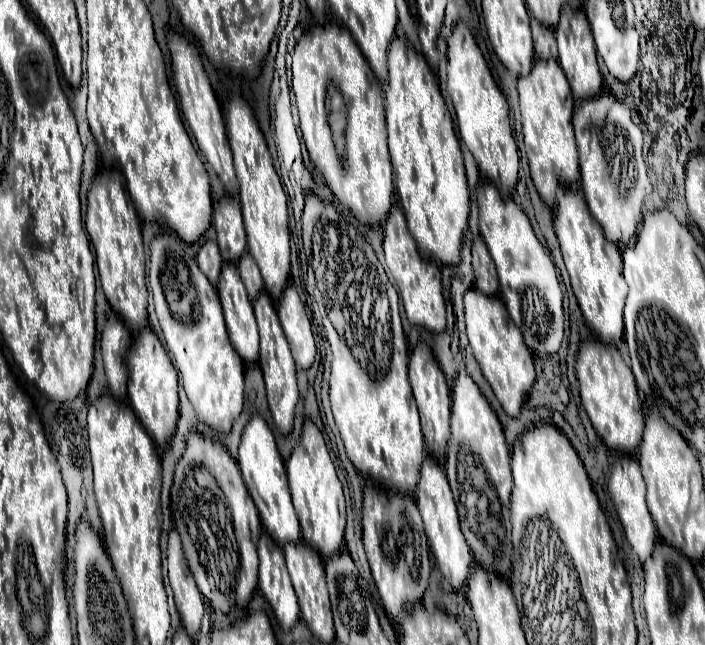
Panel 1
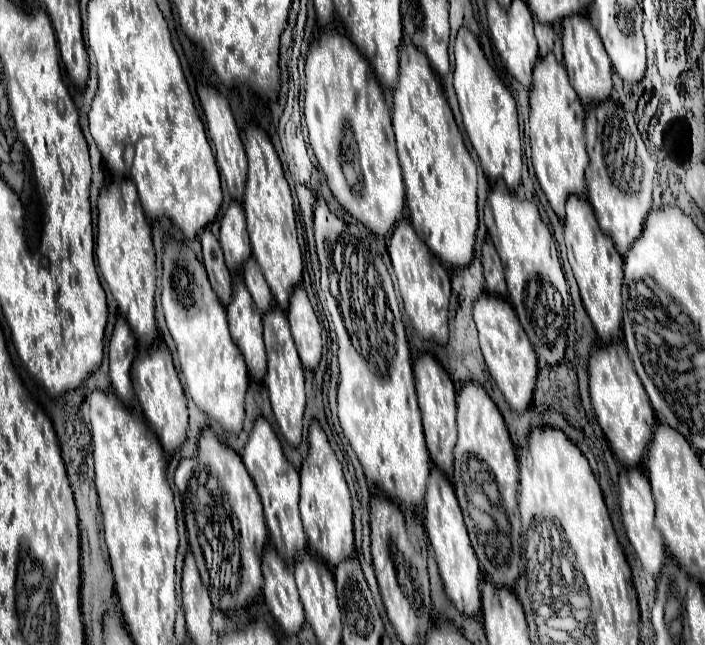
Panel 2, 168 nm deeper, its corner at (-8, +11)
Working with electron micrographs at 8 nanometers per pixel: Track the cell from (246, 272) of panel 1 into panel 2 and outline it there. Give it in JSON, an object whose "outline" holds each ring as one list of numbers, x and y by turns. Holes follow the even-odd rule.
{"outline":[[250,259,244,265,244,283,246,283,256,307,260,309,260,313,266,313,272,307,272,293,270,293,270,287,266,285,266,279,262,277,262,271,258,269,258,263,254,259]]}

